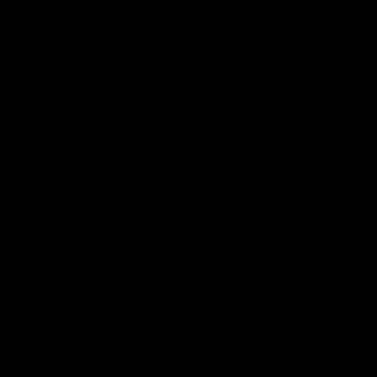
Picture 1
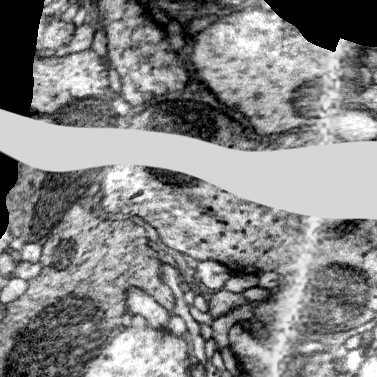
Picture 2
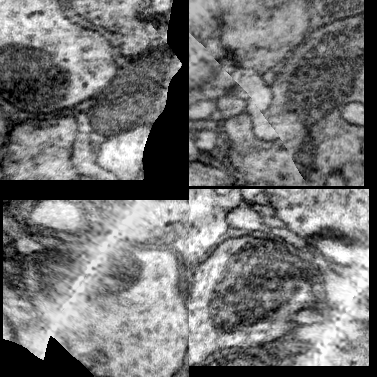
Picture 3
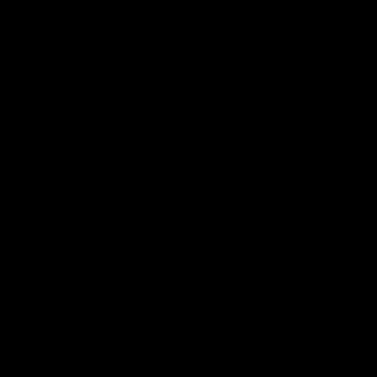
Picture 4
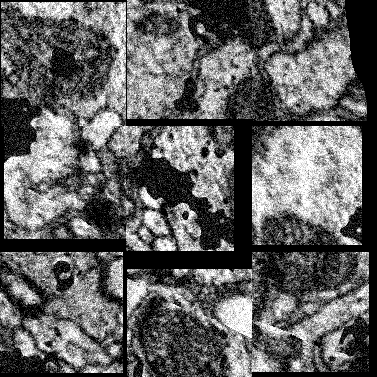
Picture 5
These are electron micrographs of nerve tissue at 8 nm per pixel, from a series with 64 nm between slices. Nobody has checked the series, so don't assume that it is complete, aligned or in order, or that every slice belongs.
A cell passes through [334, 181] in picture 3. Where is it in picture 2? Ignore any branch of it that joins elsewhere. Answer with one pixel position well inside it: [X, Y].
[32, 253]

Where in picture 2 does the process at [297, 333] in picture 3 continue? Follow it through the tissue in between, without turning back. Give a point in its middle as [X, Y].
[269, 280]

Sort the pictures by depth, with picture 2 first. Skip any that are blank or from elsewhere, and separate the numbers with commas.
2, 5, 3

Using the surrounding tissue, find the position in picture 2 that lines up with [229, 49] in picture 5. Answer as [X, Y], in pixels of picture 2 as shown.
[103, 184]

